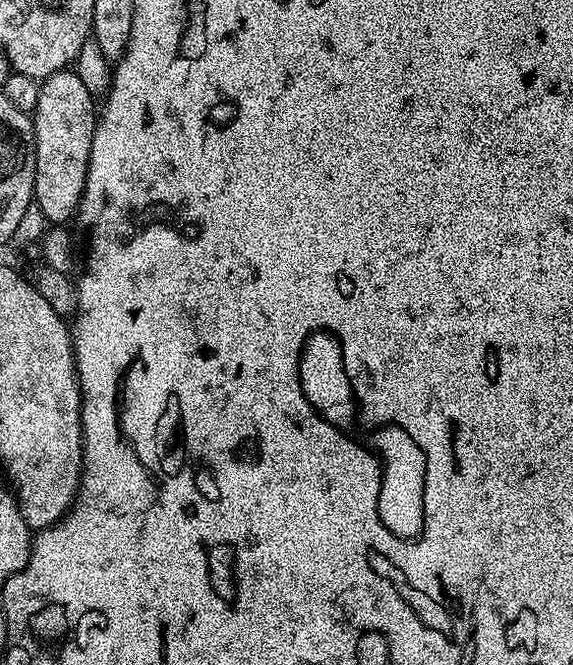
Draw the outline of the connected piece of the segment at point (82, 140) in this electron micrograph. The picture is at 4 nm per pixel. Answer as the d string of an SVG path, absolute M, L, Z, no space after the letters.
M75 70L55 72L40 84L38 104L31 118L36 155L34 203L40 207L49 225L67 225L68 219L77 215L86 186L90 142L98 119L97 101Z

